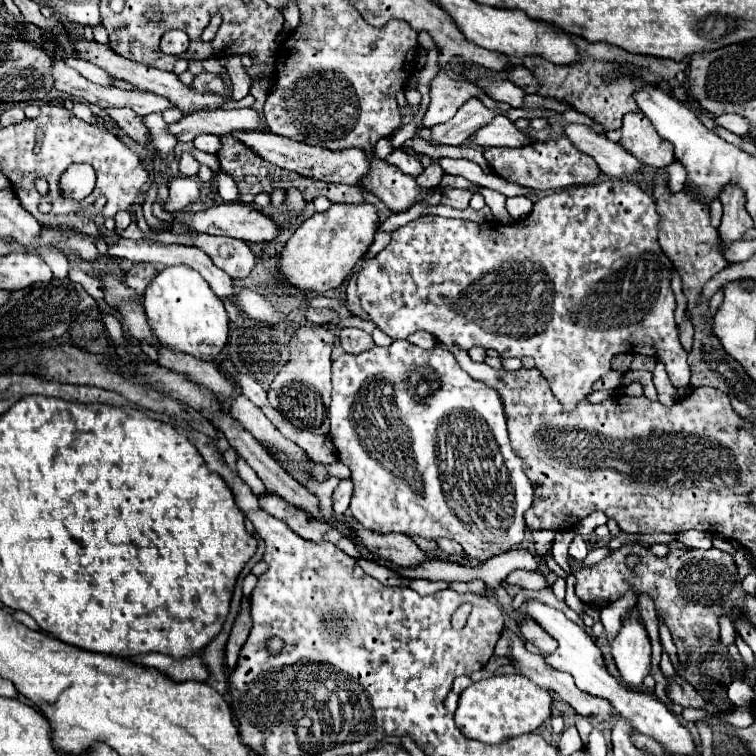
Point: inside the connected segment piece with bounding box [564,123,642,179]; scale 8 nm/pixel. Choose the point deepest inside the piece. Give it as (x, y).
(612, 158)

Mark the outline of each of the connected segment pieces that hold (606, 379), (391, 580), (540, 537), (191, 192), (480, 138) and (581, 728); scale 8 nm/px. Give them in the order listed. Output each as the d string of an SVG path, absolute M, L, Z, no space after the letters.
M608 371L608 375L604 375L600 381L596 381L596 383L592 385L590 391L600 391L600 389L608 389L608 391L612 391L612 389L616 389L616 387L620 385L622 377L624 377L624 375L616 373L616 371Z
M364 558L356 559L358 564L364 572L378 581L382 582L383 585L394 587L408 587L409 584L403 581L398 575L387 567L378 565L373 561L366 560Z
M544 529L544 531L534 531L532 533L532 537L534 537L534 547L536 547L536 553L540 555L540 559L542 559L542 563L546 563L544 561L544 557L548 555L548 551L552 549L552 543L554 543L554 531L550 531L550 529Z
M176 177L170 181L170 195L165 207L168 212L176 212L194 203L200 195L198 183L190 177Z
M498 115L492 123L478 129L470 139L482 147L524 147L532 143L532 137L516 129L516 125L504 115Z
M582 717L576 722L576 728L579 732L583 744L586 745L593 728L591 718Z

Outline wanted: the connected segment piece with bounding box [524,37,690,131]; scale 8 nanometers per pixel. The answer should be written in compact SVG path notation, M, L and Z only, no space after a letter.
M572 37L578 43L580 49L580 61L574 65L554 65L540 57L526 57L524 67L528 67L542 83L540 83L540 95L554 97L564 103L568 103L572 109L586 113L594 121L598 121L604 131L620 129L622 117L630 111L638 111L636 101L632 99L632 91L640 89L644 81L658 83L674 79L676 73L684 71L690 63L690 57L684 57L682 61L672 59L658 59L648 55L632 55L616 45L610 43L588 43L582 37Z

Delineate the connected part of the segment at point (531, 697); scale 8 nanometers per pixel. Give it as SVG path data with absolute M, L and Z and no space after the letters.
M496 675L472 683L466 691L462 691L454 717L456 727L464 737L484 743L502 743L502 739L512 739L536 731L550 717L550 707L550 691L536 687L524 675Z

